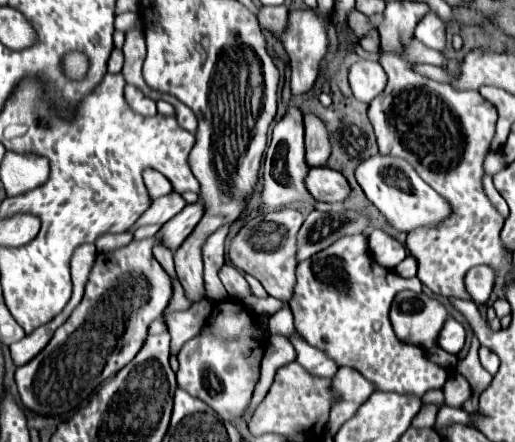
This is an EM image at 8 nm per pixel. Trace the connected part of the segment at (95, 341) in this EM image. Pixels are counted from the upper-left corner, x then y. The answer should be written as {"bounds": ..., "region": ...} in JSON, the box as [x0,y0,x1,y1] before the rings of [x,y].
{"bounds":[16,238,172,420],"region":[[[154,238],[132,240],[132,244],[126,248],[120,248],[110,254],[98,254],[82,302],[76,306],[70,318],[54,332],[46,348],[28,364],[16,368],[20,400],[28,410],[40,416],[60,416],[64,420],[70,418],[92,396],[92,392],[102,384],[102,380],[114,376],[140,352],[140,346],[144,346],[144,340],[148,336],[150,322],[162,318],[172,298],[172,282],[168,282],[168,274],[156,262],[152,246]]]}

